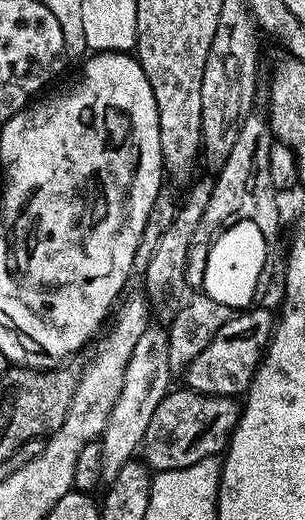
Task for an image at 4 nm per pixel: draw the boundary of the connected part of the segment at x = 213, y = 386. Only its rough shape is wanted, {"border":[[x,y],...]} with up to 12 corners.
{"border":[[275,314],[234,315],[192,360],[185,384],[233,397],[249,390]]}

